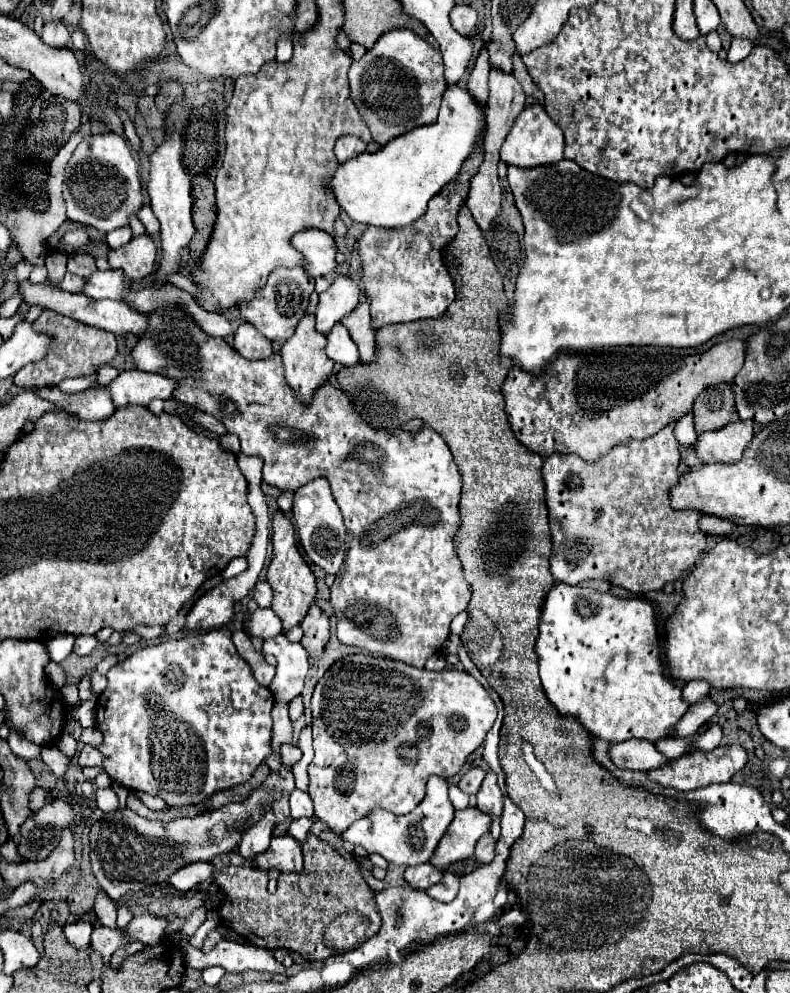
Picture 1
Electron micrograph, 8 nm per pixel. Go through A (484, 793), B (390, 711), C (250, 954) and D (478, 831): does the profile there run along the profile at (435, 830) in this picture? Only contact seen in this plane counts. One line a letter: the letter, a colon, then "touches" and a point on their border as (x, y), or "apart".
A: apart
B: touches (400, 814)
C: apart
D: touches (442, 837)

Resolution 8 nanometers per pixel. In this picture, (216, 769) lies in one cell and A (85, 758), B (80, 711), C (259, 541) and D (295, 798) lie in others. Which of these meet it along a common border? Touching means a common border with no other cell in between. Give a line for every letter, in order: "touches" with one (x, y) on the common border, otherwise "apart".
A: touches (101, 755)
B: touches (95, 713)
C: touches (216, 628)
D: apart

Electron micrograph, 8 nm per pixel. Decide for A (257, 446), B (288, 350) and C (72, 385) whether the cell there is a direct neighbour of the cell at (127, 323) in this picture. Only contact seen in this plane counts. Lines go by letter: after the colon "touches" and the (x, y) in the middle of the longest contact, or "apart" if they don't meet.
A: touches (147, 327)
B: apart
C: apart

